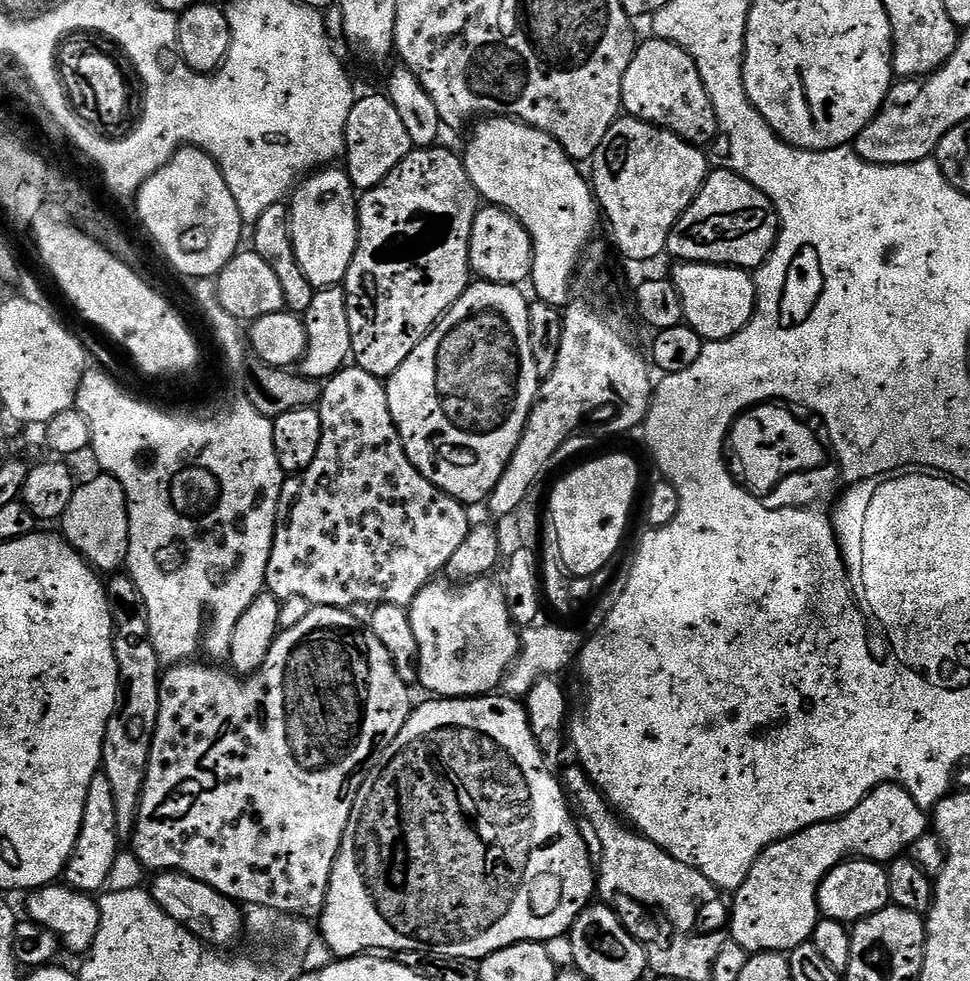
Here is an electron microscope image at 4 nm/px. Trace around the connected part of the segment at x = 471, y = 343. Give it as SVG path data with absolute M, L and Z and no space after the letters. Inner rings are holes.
M469 283L458 302L386 380L390 414L410 462L431 484L468 506L487 501L498 486L540 392L542 377L530 350L530 300L520 291L515 284Z

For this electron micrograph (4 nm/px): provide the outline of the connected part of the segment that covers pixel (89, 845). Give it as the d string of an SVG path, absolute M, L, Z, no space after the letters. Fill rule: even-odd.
M97 774L90 782L86 794L86 806L82 818L82 830L74 846L74 854L64 868L63 883L76 892L100 894L105 891L108 879L112 876L112 867L116 864L116 851L122 847L122 841L116 834L116 814L114 812L114 790L102 774Z

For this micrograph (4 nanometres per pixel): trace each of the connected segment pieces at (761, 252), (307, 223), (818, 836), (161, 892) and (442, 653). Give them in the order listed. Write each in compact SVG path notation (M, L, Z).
M723 170L709 171L702 190L682 214L668 239L667 255L690 264L726 264L755 270L767 260L780 234L776 208L750 182L738 174Z
M329 166L311 173L291 193L290 211L292 213L294 254L298 258L298 266L302 266L302 274L306 274L312 287L317 290L343 285L346 274L350 270L350 262L356 253L356 243L360 240L358 192L353 188L352 179L348 176L347 171L340 166Z
M880 784L873 792L866 794L866 798L862 798L862 802L854 806L854 810L850 810L844 816L829 820L827 824L815 824L798 834L787 836L777 844L772 844L754 862L746 882L734 893L733 900L736 901L731 901L730 904L731 939L750 954L757 952L788 954L793 948L809 943L812 931L822 919L818 890L826 874L830 874L830 870L834 870L849 858L891 862L903 857L910 845L917 838L922 838L924 832L929 831L930 820L924 816L927 816L925 809L919 808L914 798L910 798L910 794L904 788L900 788L897 784Z
M161 872L153 880L156 881L150 885L150 891L154 902L158 902L158 906L164 911L165 917L190 930L205 944L224 946L220 944L234 943L239 938L240 932L242 936L246 920L237 901L220 896L218 890L189 876L181 876L178 872Z
M447 578L431 580L406 611L410 618L410 630L414 630L414 642L418 642L418 684L433 697L463 700L495 693L503 685L521 652L521 629L514 619L514 612L512 616L508 609L507 594L492 578L467 582L453 582Z

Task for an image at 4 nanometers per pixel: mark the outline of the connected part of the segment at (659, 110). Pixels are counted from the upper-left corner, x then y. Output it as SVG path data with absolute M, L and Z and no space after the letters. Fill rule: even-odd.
M655 38L637 47L630 66L626 66L626 78L622 78L622 108L635 120L644 120L656 128L664 128L690 144L708 146L718 135L718 122L714 114L714 106L710 102L710 94L706 94L706 86L702 82L702 74L698 74L698 66L694 66L694 58L686 54L674 42L666 42Z

